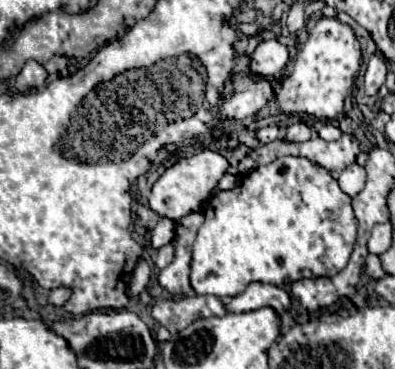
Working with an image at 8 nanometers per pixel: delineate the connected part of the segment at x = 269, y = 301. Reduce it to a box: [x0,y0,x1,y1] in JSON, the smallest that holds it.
[223,283,291,313]

